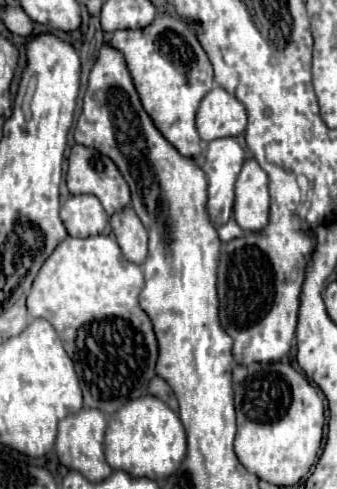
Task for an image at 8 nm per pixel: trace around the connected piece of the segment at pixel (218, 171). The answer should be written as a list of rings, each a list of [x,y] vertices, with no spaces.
[[[217,138],[207,146],[203,170],[207,172],[207,212],[213,226],[223,226],[233,212],[235,178],[245,162],[243,148],[235,138]]]

